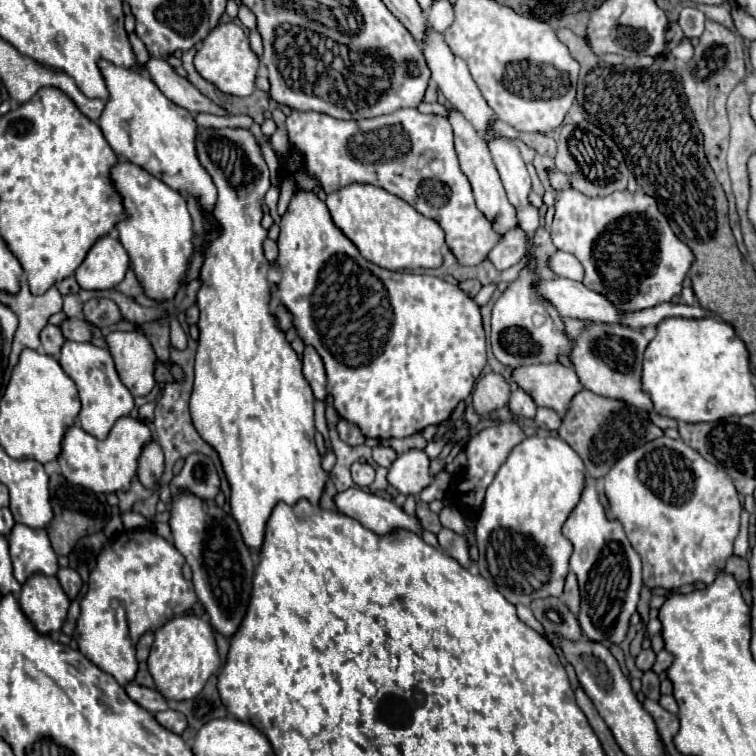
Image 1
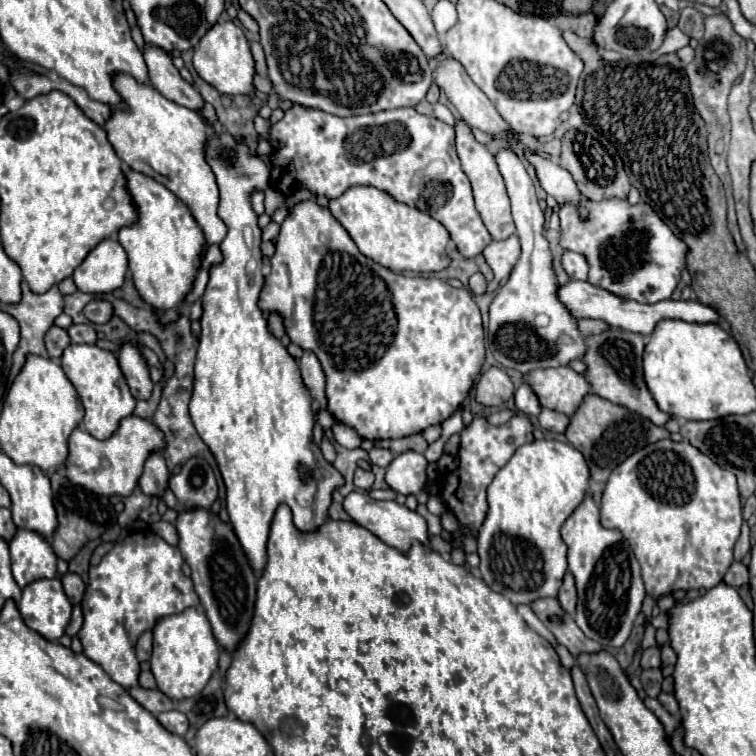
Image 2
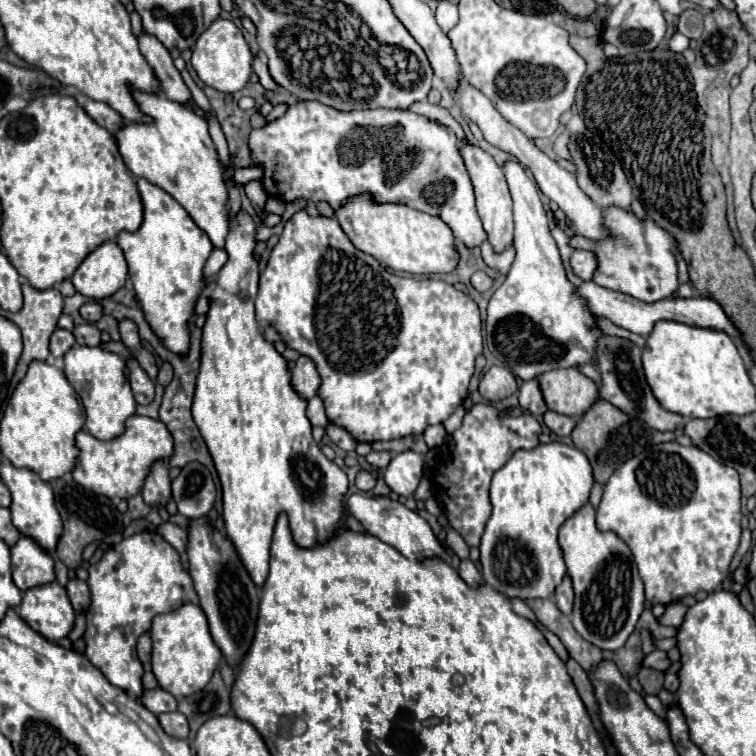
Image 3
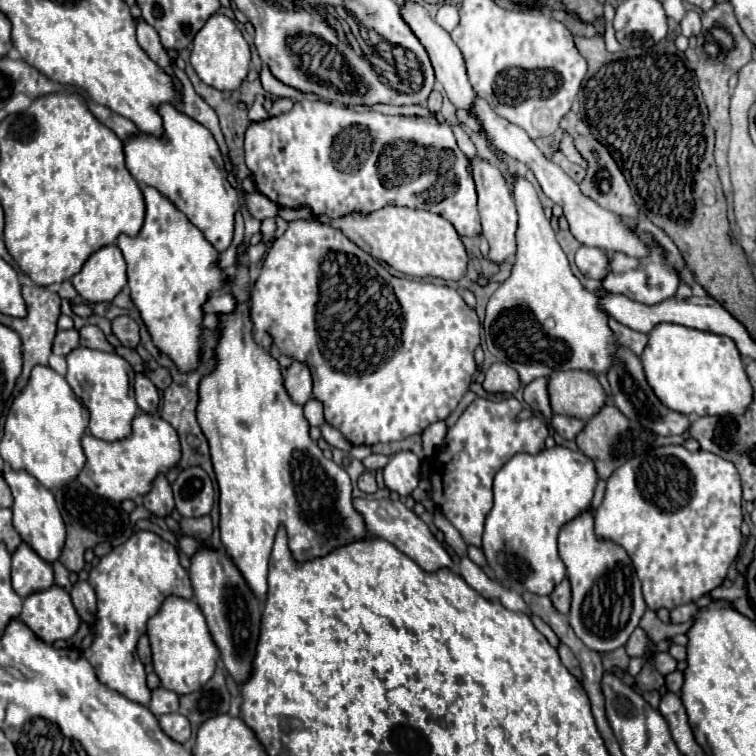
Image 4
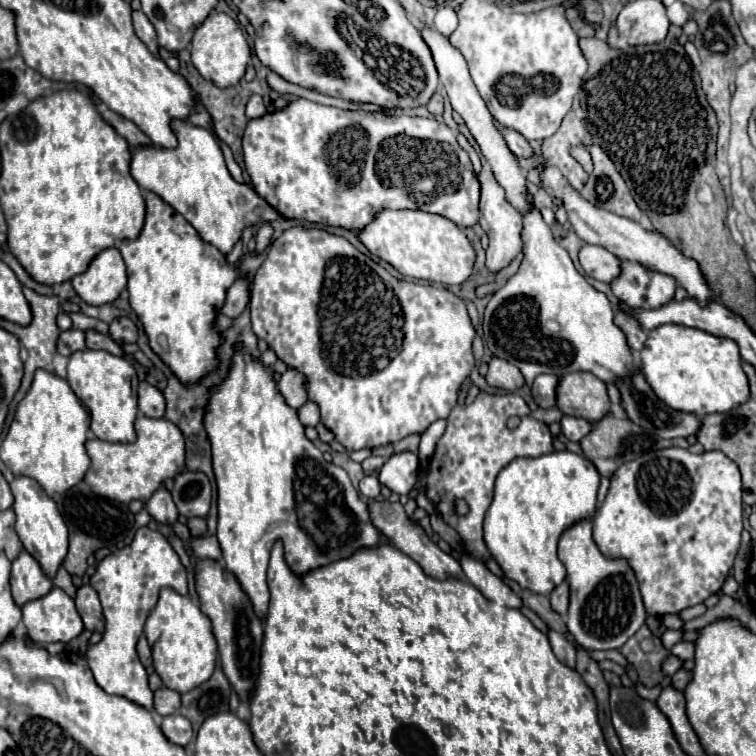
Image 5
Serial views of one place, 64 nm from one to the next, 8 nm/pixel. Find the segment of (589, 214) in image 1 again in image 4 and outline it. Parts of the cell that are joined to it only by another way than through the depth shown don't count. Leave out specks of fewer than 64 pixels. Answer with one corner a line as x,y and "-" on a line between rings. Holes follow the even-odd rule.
654,250
648,258
642,258
642,260
636,260
624,254
612,254
610,274
602,280
602,284
612,294
624,294
634,302
644,302
648,306
654,306
656,302
662,302
676,294
680,278
676,270
670,264
666,264
666,260
660,256
660,250

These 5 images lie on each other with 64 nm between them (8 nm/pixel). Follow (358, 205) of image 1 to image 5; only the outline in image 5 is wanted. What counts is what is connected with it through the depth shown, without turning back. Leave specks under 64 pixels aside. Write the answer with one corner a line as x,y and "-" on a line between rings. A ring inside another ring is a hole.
384,210
360,232
360,240
374,256
416,280
462,284
470,278
476,262
476,250
462,228
444,216
422,210

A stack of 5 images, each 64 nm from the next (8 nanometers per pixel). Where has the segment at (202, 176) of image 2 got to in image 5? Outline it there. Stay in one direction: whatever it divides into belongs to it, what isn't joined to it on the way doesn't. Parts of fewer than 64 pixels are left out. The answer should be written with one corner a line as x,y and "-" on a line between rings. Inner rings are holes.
174,122
172,128
178,136
178,148
132,150
130,172
142,190
154,192
168,202
196,228
204,242
216,246
222,254
232,252
248,226
262,222
262,218
278,218
270,204
264,202
250,186
240,184
230,176
222,150
206,128
192,126
188,122

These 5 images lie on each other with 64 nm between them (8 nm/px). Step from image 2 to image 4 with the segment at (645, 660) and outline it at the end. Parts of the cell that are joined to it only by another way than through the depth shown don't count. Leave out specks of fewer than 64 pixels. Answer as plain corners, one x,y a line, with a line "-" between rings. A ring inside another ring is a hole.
660,652
660,654
656,654
656,656
654,656
654,664
656,664
658,672
664,674
664,676
676,670
676,660
674,660
668,652

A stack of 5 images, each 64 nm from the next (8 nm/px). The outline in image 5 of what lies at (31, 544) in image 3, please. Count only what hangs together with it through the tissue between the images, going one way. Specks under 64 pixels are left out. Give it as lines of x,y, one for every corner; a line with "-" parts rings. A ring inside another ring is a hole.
22,550
22,554
12,562
10,586
12,598
18,606
42,598
52,590
52,582
46,578
40,564
26,550

